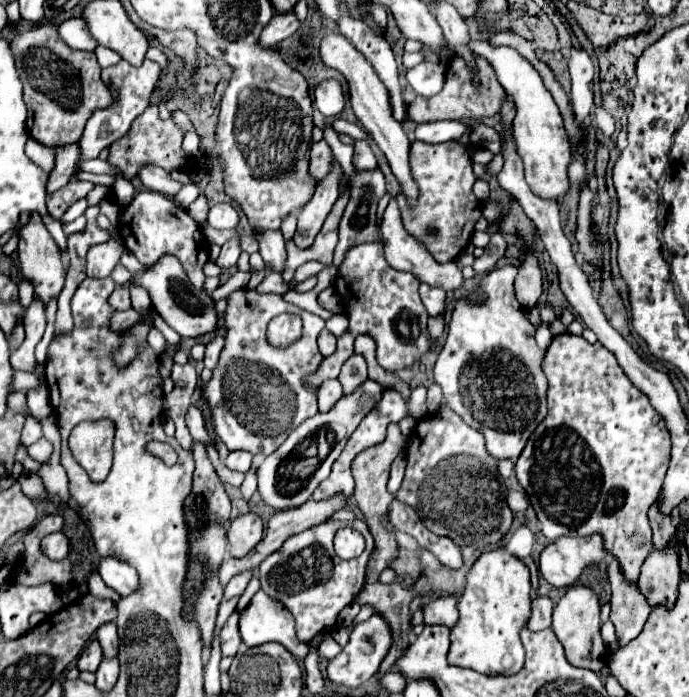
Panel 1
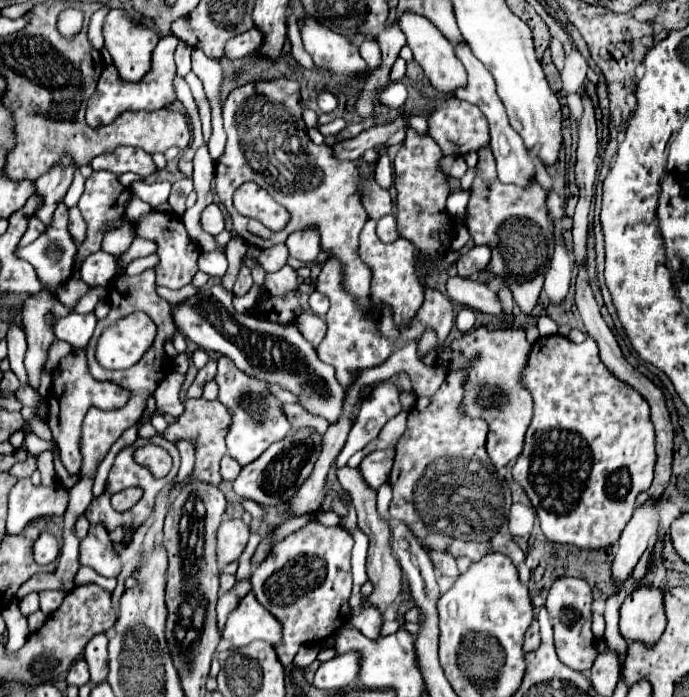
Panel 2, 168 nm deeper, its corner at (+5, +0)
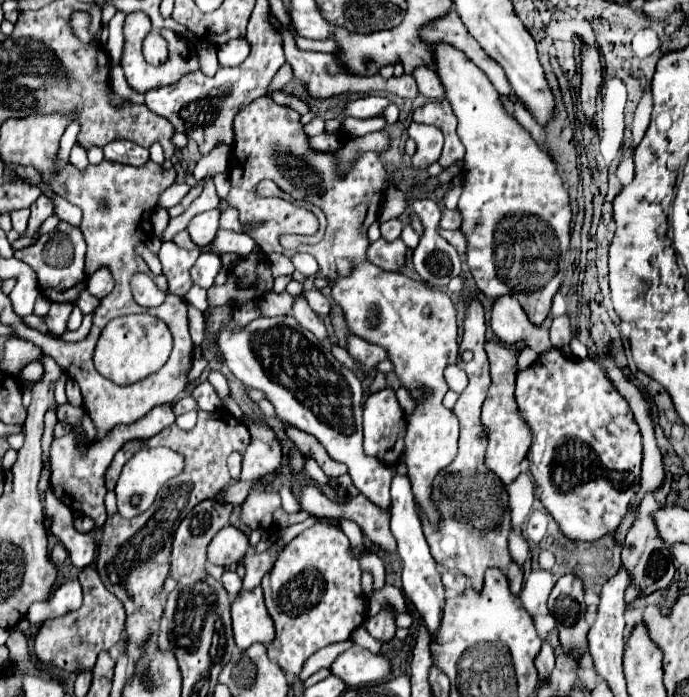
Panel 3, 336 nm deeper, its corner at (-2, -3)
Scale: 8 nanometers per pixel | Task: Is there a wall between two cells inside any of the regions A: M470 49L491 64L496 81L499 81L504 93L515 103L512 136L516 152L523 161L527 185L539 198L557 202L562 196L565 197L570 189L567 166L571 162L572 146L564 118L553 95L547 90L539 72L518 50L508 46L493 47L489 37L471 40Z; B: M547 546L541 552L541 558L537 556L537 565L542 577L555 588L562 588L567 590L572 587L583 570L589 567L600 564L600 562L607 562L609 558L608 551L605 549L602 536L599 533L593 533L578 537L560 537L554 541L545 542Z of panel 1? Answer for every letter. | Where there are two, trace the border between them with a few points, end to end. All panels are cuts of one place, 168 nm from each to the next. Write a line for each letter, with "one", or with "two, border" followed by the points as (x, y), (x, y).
A: one
B: one

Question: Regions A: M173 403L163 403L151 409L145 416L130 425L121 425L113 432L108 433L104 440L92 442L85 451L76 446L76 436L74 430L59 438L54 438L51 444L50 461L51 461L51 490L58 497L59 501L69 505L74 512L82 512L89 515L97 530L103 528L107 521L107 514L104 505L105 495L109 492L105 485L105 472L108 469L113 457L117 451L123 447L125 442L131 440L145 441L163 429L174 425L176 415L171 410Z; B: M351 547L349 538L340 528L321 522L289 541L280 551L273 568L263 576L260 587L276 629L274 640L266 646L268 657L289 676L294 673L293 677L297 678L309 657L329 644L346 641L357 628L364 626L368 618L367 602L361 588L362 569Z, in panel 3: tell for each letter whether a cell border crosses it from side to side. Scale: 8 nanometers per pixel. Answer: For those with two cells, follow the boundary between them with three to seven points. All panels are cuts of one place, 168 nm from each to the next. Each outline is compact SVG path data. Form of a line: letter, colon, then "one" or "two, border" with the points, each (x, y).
A: one
B: one

